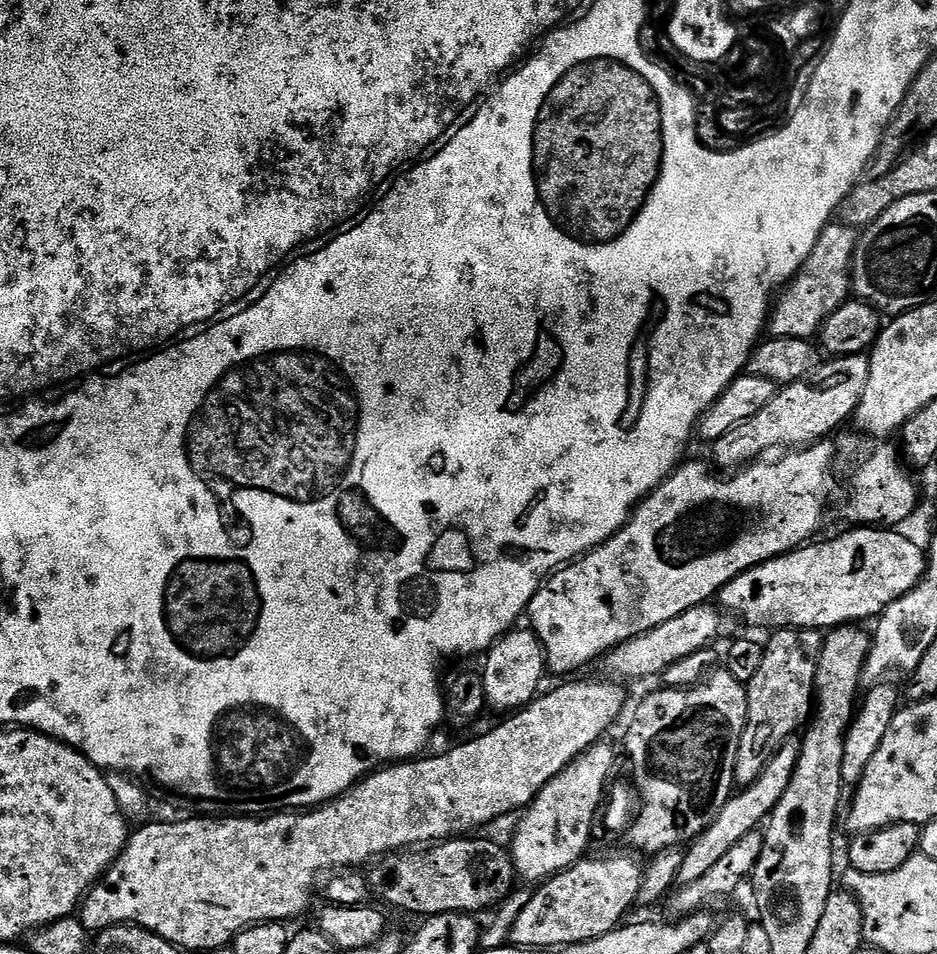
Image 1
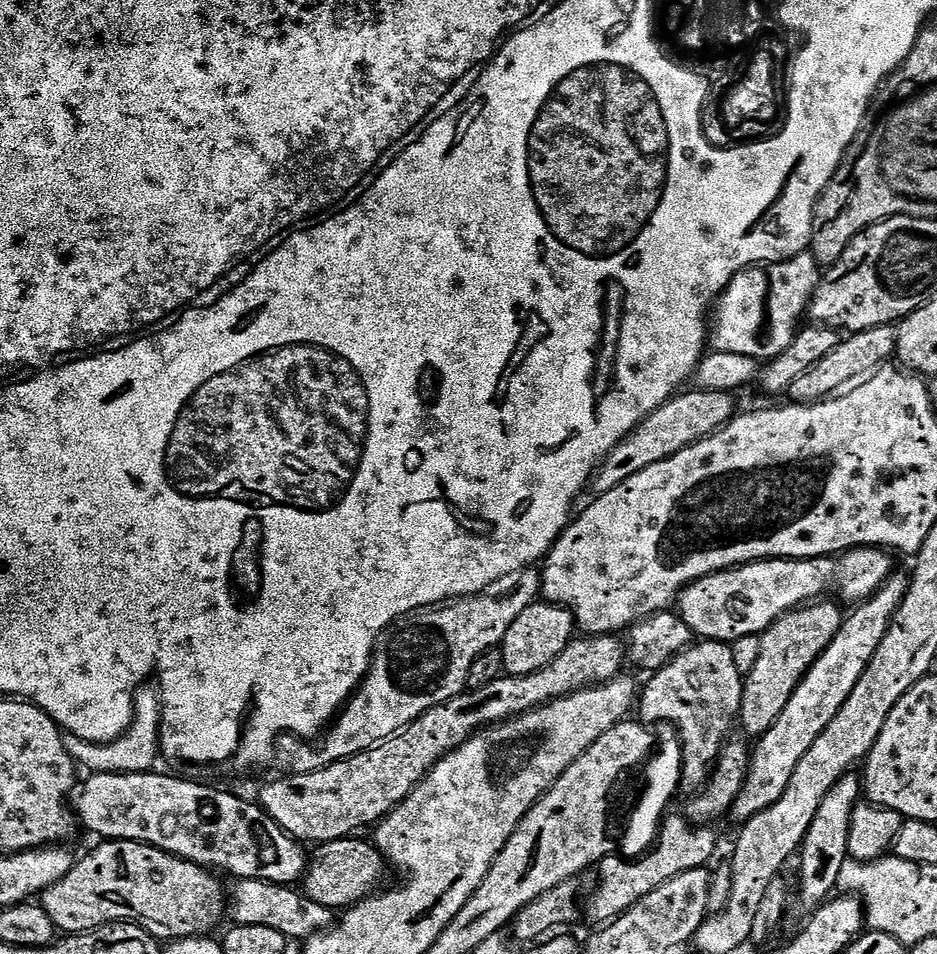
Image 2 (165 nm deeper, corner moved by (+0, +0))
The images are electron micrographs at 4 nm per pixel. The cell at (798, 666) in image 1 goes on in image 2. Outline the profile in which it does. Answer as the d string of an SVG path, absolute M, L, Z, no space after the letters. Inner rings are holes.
M821 598L780 616L766 631L760 633L758 662L754 662L754 670L744 677L744 693L740 703L738 724L744 727L745 737L765 736L770 726L778 722L782 710L786 710L786 702L790 702L794 690L798 690L808 669L814 666L826 646L830 646L834 634L838 634L844 621L839 606L835 599Z

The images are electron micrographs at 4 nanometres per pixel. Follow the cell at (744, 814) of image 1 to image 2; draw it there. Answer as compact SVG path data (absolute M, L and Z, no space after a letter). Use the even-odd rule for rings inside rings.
M893 571L874 595L857 603L853 607L856 609L844 616L838 634L834 634L830 646L826 646L814 666L808 669L798 690L794 690L790 702L786 702L786 710L782 710L778 722L774 722L765 736L755 741L748 761L746 782L730 811L731 819L736 819L737 825L742 826L747 820L754 818L754 814L762 814L762 810L774 806L774 802L778 802L778 798L786 794L786 786L790 786L790 777L798 767L798 762L802 762L806 750L814 746L818 734L822 734L822 730L826 730L826 726L834 722L838 710L842 710L846 698L850 698L850 690L858 686L858 678L862 678L866 666L870 666L874 650L882 646L882 638L886 638L886 630L894 618L896 607L906 594L909 579L907 571Z

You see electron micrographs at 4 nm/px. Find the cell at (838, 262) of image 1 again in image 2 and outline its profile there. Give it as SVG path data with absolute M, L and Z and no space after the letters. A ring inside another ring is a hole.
M811 251L799 252L794 258L780 260L777 264L762 264L754 268L744 268L726 286L714 305L714 315L710 320L711 351L722 354L746 354L761 362L774 359L796 336L808 311L814 290L822 275L822 265L813 258Z

